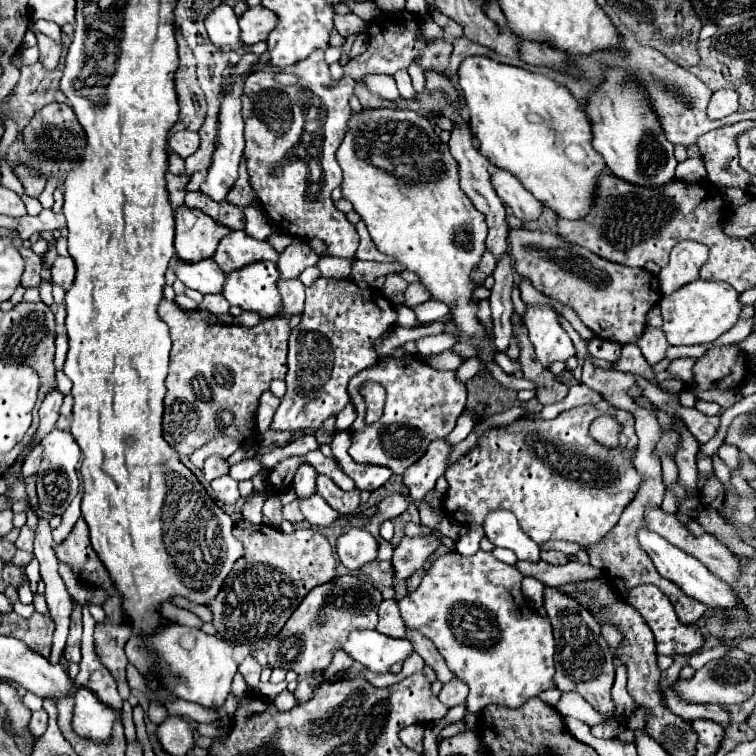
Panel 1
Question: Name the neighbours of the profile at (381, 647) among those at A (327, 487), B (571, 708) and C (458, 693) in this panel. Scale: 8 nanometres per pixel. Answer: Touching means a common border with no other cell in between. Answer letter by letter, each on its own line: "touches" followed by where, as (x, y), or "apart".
A: apart
B: apart
C: apart

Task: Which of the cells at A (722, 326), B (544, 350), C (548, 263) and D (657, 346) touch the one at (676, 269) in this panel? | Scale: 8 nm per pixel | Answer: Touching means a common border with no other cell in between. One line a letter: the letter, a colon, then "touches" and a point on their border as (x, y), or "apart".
A: touches (681, 287)
B: apart
C: touches (659, 285)
D: apart

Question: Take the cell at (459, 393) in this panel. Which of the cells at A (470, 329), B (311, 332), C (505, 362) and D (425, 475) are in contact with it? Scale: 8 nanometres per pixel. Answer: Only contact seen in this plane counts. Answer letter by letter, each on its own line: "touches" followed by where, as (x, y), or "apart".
A: apart
B: touches (355, 375)
C: apart
D: touches (425, 451)

